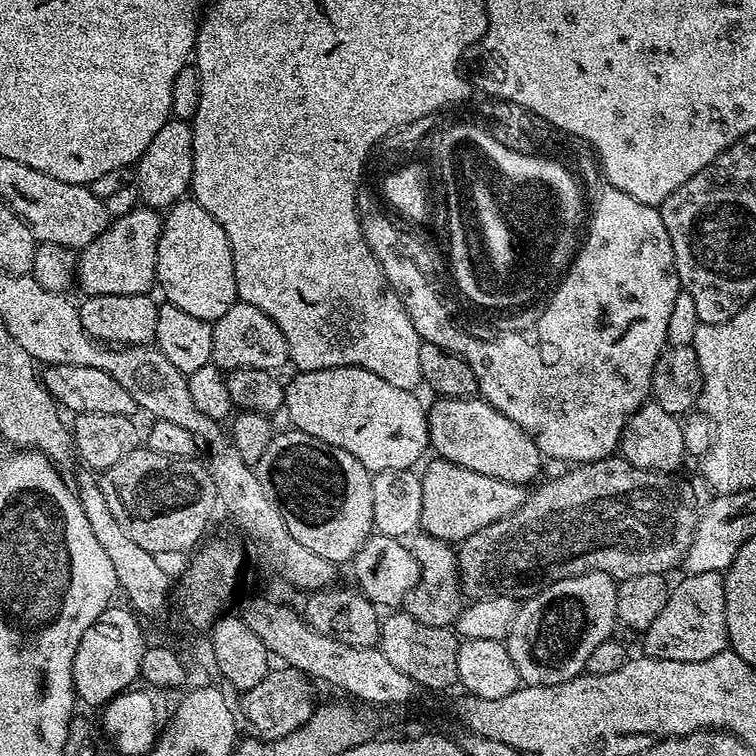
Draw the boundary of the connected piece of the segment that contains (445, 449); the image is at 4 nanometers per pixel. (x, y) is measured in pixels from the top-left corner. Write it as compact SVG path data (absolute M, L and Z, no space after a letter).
M467 396L452 399L440 398L433 408L427 409L428 414L428 443L431 451L437 457L454 462L458 466L466 466L466 470L474 470L478 474L486 474L490 478L498 478L507 484L531 485L540 472L542 457L538 446L532 441L532 436L522 430L506 414L494 410L483 398L469 398Z

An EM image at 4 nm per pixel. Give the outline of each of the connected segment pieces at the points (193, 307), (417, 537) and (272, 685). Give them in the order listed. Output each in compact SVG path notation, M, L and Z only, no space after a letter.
M185 198L173 204L171 208L163 213L164 225L162 226L162 234L158 238L158 262L156 263L156 284L158 288L164 291L163 299L167 303L178 306L178 310L186 310L186 314L194 314L194 318L202 318L203 320L214 322L218 318L222 318L222 314L226 314L226 310L230 310L230 306L237 303L236 279L234 278L234 258L232 257L232 247L226 238L226 234L222 230L222 226L218 226L218 222L211 216L208 211L202 207L194 198Z
M423 530L417 531L407 541L408 549L414 554L414 562L418 562L420 577L414 590L408 595L406 611L418 622L426 626L452 628L460 617L462 607L462 589L460 586L460 570L458 556L453 545L446 540L439 540Z
M281 665L269 669L268 674L258 685L239 695L240 708L238 710L241 719L246 722L247 732L253 739L262 741L276 741L293 733L298 727L304 725L316 705L313 681L302 671L287 665Z

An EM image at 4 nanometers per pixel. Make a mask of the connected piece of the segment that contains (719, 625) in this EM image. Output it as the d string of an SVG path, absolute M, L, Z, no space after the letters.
M718 572L685 575L680 585L673 587L666 598L666 606L650 622L642 634L643 655L670 662L702 662L729 647L726 626L726 590L724 577Z

